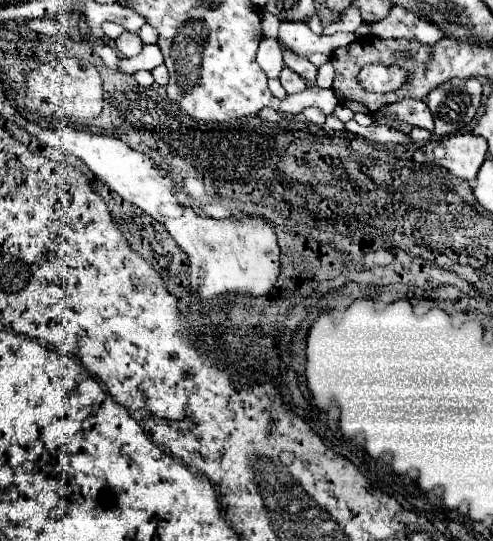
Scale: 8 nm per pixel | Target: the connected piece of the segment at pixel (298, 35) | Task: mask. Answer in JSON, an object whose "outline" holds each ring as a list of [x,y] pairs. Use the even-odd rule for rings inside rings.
{"outline":[[[282,22],[278,28],[278,42],[282,42],[286,50],[304,58],[314,53],[330,56],[334,50],[354,42],[354,38],[356,36],[350,32],[336,32],[332,36],[316,36],[308,26],[302,26],[302,22]]]}

